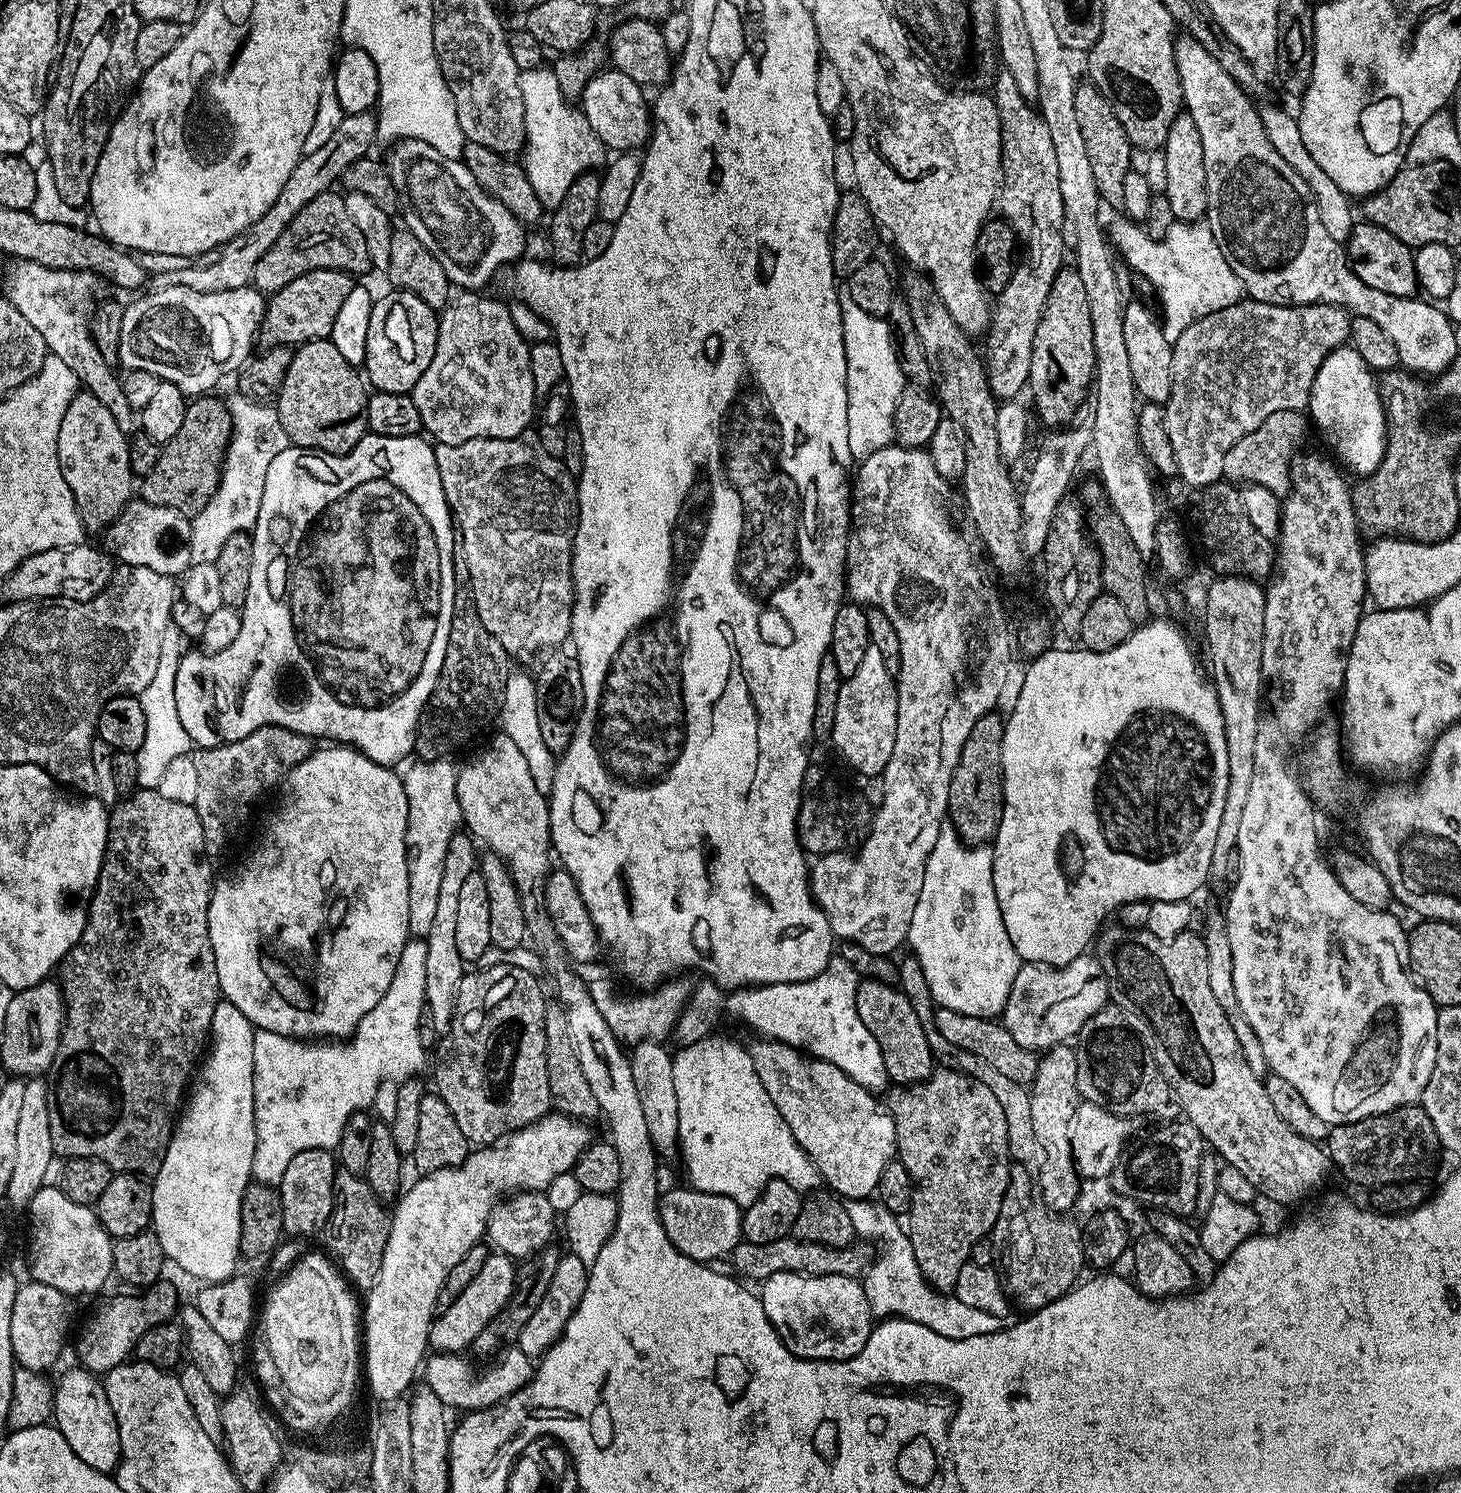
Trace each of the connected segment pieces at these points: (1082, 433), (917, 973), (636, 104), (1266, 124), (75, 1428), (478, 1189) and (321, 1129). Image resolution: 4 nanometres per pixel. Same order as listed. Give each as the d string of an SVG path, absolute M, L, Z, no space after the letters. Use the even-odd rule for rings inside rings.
M1080 424L1076 428L1068 426L1049 431L1040 444L1032 470L1028 474L1026 486L1021 489L1020 513L1022 514L1021 529L1019 530L1023 552L1027 557L1043 555L1046 538L1049 537L1054 514L1061 502L1067 497L1067 492L1074 472L1086 450L1091 449L1093 430L1087 424Z
M908 954L905 960L899 961L899 965L900 982L898 987L900 991L906 994L906 998L910 998L910 1006L914 1006L914 1011L918 1013L918 1022L922 1022L922 1030L926 1030L926 1042L930 1042L933 1061L940 1068L959 1070L967 1076L972 1076L978 1082L990 1086L990 1090L994 1090L994 1098L998 1098L998 1103L1002 1105L1002 1114L1006 1114L1006 1130L1009 1137L1025 1136L1025 1138L1031 1138L1034 1134L1034 1126L1030 1123L1029 1089L1024 1084L1019 1084L1010 1078L1005 1078L1002 1074L998 1074L998 1070L994 1070L994 1066L990 1066L990 1062L982 1062L982 1058L978 1058L978 1054L970 1054L966 1050L946 1042L946 1038L942 1038L942 1034L938 1034L936 1029L936 1008L932 999L932 991L926 982L926 974L922 970L920 961L916 959L915 955Z
M613 68L601 69L584 87L580 109L605 149L628 154L647 145L652 134L652 118L649 101L644 101L644 92L634 78L626 78L626 74Z
M1272 104L1261 105L1257 112L1263 129L1266 130L1267 140L1274 146L1278 154L1289 162L1290 168L1310 186L1311 193L1315 196L1315 205L1318 206L1318 216L1325 231L1333 240L1343 244L1347 243L1356 223L1356 218L1352 216L1350 208L1351 199L1344 191L1338 189L1338 186L1327 176L1326 170L1323 170L1322 166L1319 166L1318 162L1311 157L1310 150L1306 149L1306 144L1302 141L1299 119L1293 113L1290 115L1284 109Z
M73 1366L69 1372L62 1373L60 1381L55 1381L54 1384L52 1416L55 1428L62 1434L62 1438L66 1438L66 1442L70 1442L70 1450L74 1450L74 1454L78 1454L78 1458L82 1458L86 1466L99 1472L115 1473L120 1464L120 1439L116 1433L114 1410L110 1410L110 1398L106 1398L106 1390L99 1375L79 1366Z
M549 1114L541 1118L537 1124L531 1124L525 1128L520 1128L512 1133L503 1142L497 1142L491 1146L480 1146L475 1150L469 1151L468 1156L456 1168L443 1168L427 1174L421 1175L420 1180L416 1180L412 1185L407 1185L406 1191L395 1201L394 1211L391 1213L392 1229L388 1235L386 1242L386 1250L382 1254L382 1266L380 1273L376 1279L376 1283L367 1289L366 1296L368 1301L362 1304L362 1364L366 1369L366 1384L368 1380L368 1388L377 1396L378 1399L384 1400L380 1402L396 1402L401 1399L400 1396L404 1391L407 1393L413 1387L412 1379L417 1379L418 1373L421 1371L422 1365L426 1359L426 1353L429 1351L430 1345L428 1335L432 1329L432 1322L437 1315L438 1294L442 1290L442 1286L446 1282L446 1278L450 1278L450 1270L454 1270L454 1266L458 1266L458 1262L462 1262L462 1258L466 1258L466 1250L470 1250L474 1245L481 1243L485 1239L488 1231L488 1220L492 1217L492 1212L496 1209L501 1199L509 1194L518 1192L539 1192L546 1189L548 1184L553 1182L560 1174L572 1172L575 1169L578 1158L588 1149L589 1144L593 1143L594 1136L588 1133L589 1125L569 1116L559 1114Z
M412 938L402 950L402 958L398 958L398 970L396 977L390 982L390 990L382 994L382 1002L374 1006L364 1015L362 1022L354 1026L354 1031L343 1042L313 1042L308 1038L295 1036L283 1036L273 1032L261 1032L254 1034L254 1122L256 1123L256 1149L254 1150L254 1162L252 1163L252 1180L258 1184L270 1184L278 1186L282 1182L282 1174L286 1174L286 1166L290 1166L294 1154L302 1154L302 1150L314 1150L315 1148L339 1149L342 1130L354 1113L371 1109L374 1102L374 1094L378 1094L378 1086L384 1080L410 1080L421 1075L424 1068L426 1051L418 1040L419 1026L426 1012L424 999L426 998L426 939Z

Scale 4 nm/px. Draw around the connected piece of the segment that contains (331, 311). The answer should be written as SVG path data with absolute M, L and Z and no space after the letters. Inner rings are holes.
M319 268L294 278L294 282L282 286L282 290L267 297L264 322L260 326L258 337L259 343L264 346L299 346L307 344L310 340L331 337L334 317L338 315L342 302L346 302L346 294L350 294L353 286L354 280L349 273L329 268Z

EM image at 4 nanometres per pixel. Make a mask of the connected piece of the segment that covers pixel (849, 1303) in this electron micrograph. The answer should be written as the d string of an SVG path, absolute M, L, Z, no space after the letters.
M793 1272L774 1274L763 1281L758 1295L761 1306L766 1310L766 1318L782 1338L786 1350L798 1358L807 1360L849 1360L866 1346L866 1338L872 1336L874 1317L872 1307L866 1302L864 1285L850 1276L803 1276Z

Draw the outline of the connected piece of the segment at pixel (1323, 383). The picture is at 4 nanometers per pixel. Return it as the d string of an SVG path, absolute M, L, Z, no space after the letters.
M1350 346L1336 348L1322 362L1322 366L1318 366L1318 374L1314 378L1314 386L1310 390L1307 411L1310 413L1310 420L1314 428L1320 431L1321 438L1328 443L1329 450L1327 449L1327 451L1341 465L1346 464L1349 473L1352 471L1356 478L1363 478L1370 476L1374 470L1378 470L1388 445L1388 417L1384 414L1384 398L1380 394L1377 377L1372 369L1366 366L1366 362L1362 362L1358 350L1354 350Z

